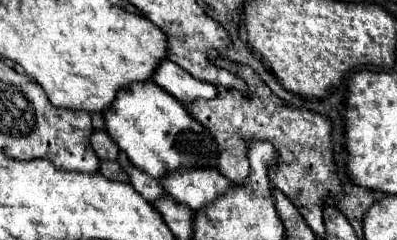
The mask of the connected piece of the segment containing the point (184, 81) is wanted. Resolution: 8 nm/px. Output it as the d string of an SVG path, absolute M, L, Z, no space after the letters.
M172 61L162 63L162 69L154 73L154 83L166 89L184 105L196 99L214 99L218 95L218 89L214 85L190 77L190 73L186 73L182 67L174 65Z

